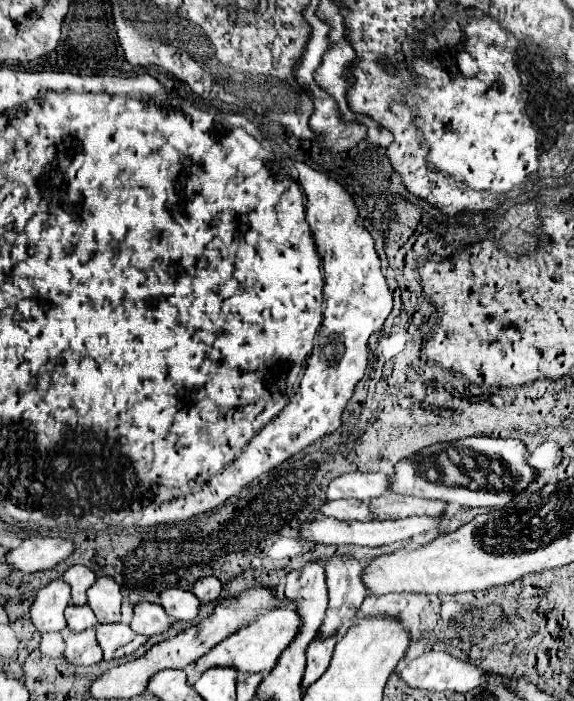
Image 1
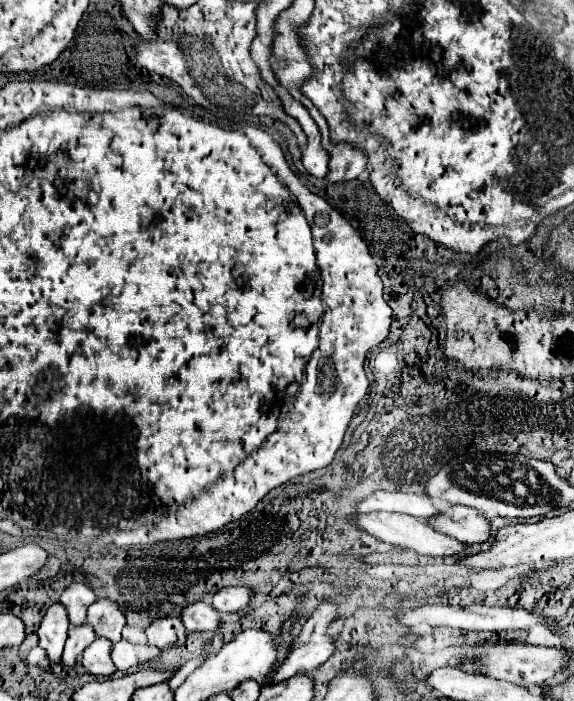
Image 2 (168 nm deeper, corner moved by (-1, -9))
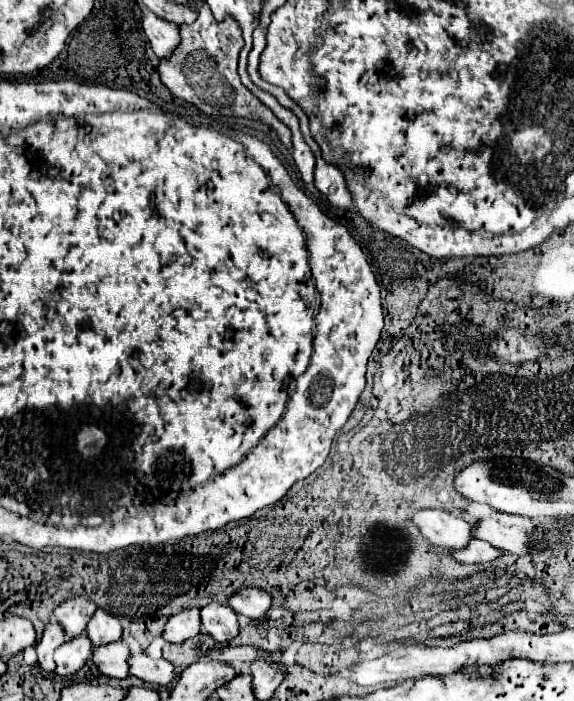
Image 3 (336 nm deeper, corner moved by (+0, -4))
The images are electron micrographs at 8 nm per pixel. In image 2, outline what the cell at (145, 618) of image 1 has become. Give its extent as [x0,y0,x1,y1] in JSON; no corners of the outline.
[147,616,185,650]

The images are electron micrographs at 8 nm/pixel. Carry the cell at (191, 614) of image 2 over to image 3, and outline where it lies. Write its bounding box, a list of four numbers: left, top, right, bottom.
[200,603,240,643]

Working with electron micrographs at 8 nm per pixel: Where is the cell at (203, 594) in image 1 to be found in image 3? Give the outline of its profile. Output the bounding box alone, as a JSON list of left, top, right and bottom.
[228,589,272,619]

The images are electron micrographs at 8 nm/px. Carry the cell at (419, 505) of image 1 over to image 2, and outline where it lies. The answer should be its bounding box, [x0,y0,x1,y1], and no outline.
[429,506,489,542]

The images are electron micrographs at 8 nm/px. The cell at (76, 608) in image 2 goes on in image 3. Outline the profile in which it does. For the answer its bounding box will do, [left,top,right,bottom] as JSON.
[54,599,96,639]

